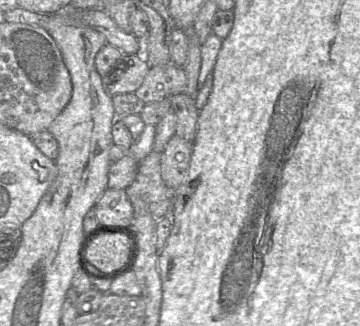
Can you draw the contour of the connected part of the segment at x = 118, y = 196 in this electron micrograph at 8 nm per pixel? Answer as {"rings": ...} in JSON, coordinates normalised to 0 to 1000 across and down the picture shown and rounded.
{"rings":[[[294,580],[264,629],[275,690],[344,693],[369,684],[375,650],[344,580]]]}

